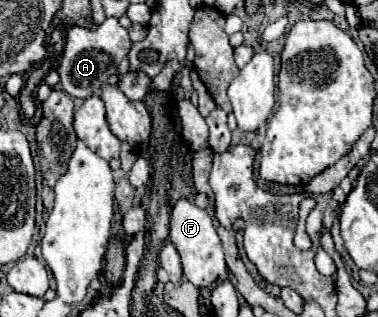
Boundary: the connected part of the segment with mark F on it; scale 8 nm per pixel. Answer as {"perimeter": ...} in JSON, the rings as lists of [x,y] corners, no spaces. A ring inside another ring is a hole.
{"perimeter":[[[180,198],[170,212],[170,240],[182,258],[184,276],[194,286],[198,286],[198,288],[210,286],[212,282],[216,282],[220,278],[222,272],[224,272],[224,276],[228,274],[226,262],[224,262],[224,252],[222,252],[216,228],[212,224],[212,218],[208,216],[206,210],[198,208],[194,202],[190,202],[186,198]]]}

